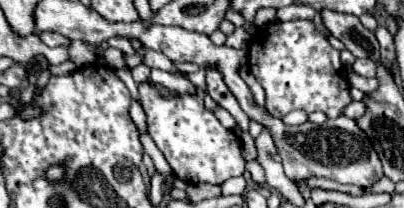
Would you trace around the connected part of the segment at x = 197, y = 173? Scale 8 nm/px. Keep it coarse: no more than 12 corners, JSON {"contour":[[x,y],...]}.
{"contour":[[139,84],[149,136],[185,182],[243,176],[241,140],[197,96]]}

